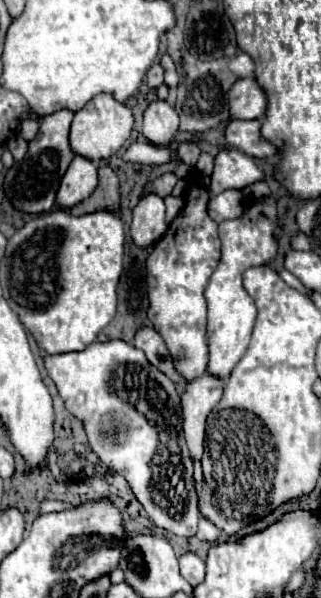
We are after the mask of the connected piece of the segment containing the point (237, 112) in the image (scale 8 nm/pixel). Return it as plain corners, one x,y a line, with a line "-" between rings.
255,77
235,81
229,91
229,111
233,119
263,119
267,111
267,93

